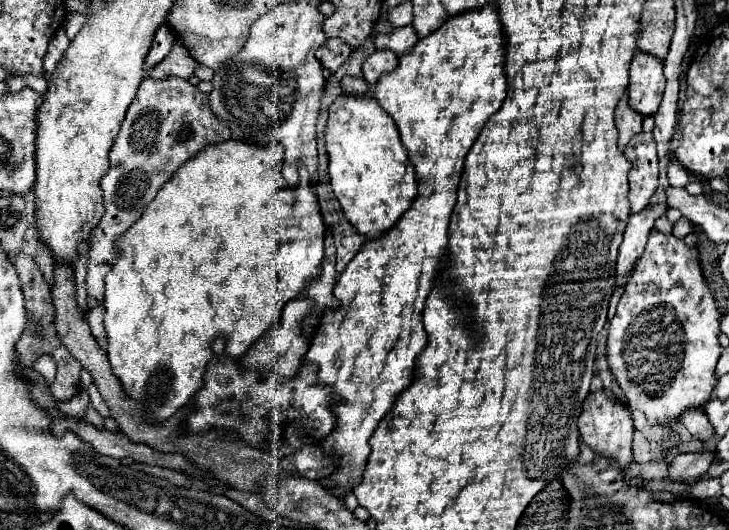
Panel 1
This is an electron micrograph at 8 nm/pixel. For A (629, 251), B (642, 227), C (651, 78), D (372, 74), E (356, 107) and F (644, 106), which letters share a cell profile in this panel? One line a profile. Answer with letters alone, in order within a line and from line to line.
A B
C F
D
E

